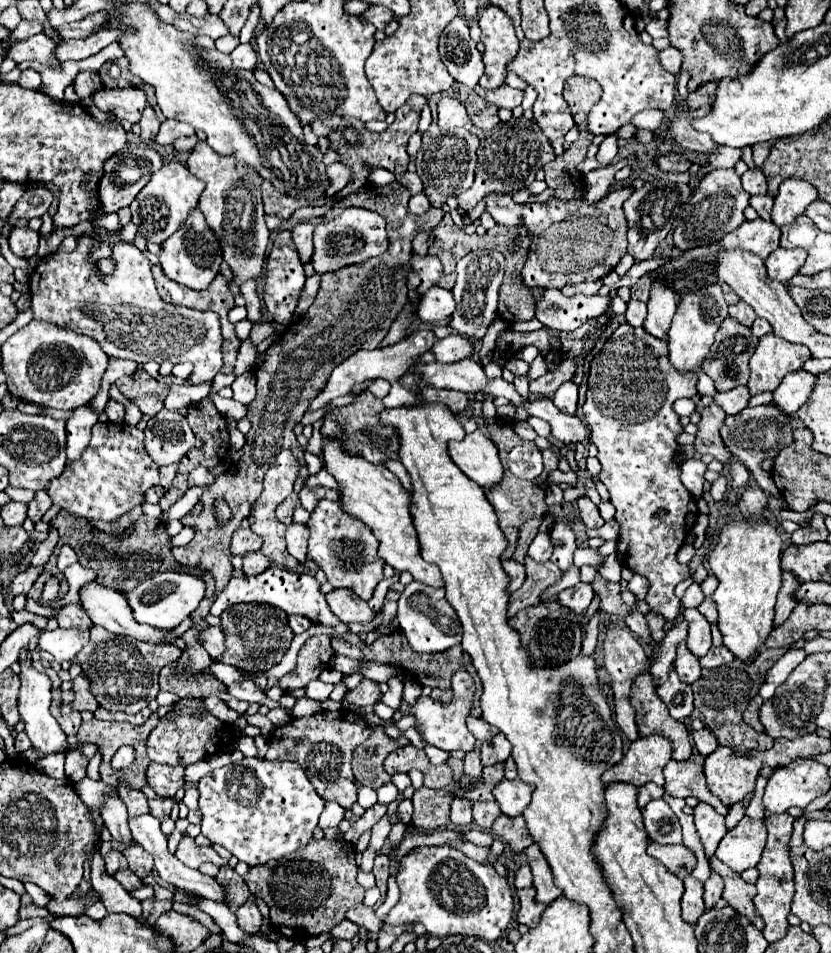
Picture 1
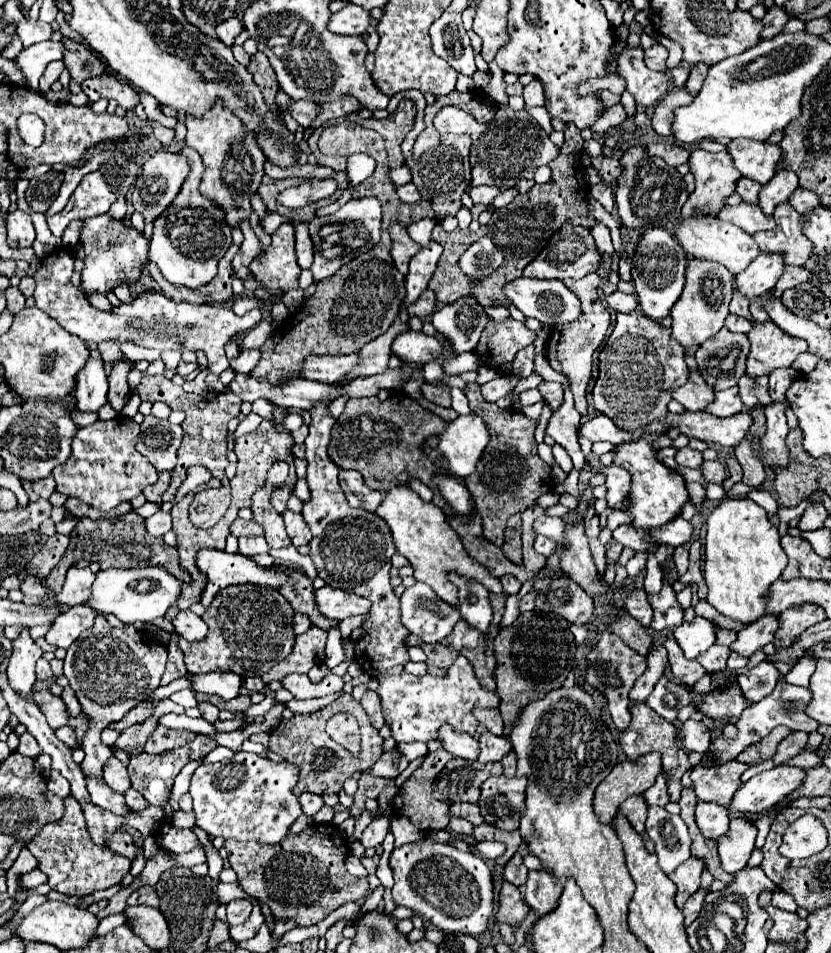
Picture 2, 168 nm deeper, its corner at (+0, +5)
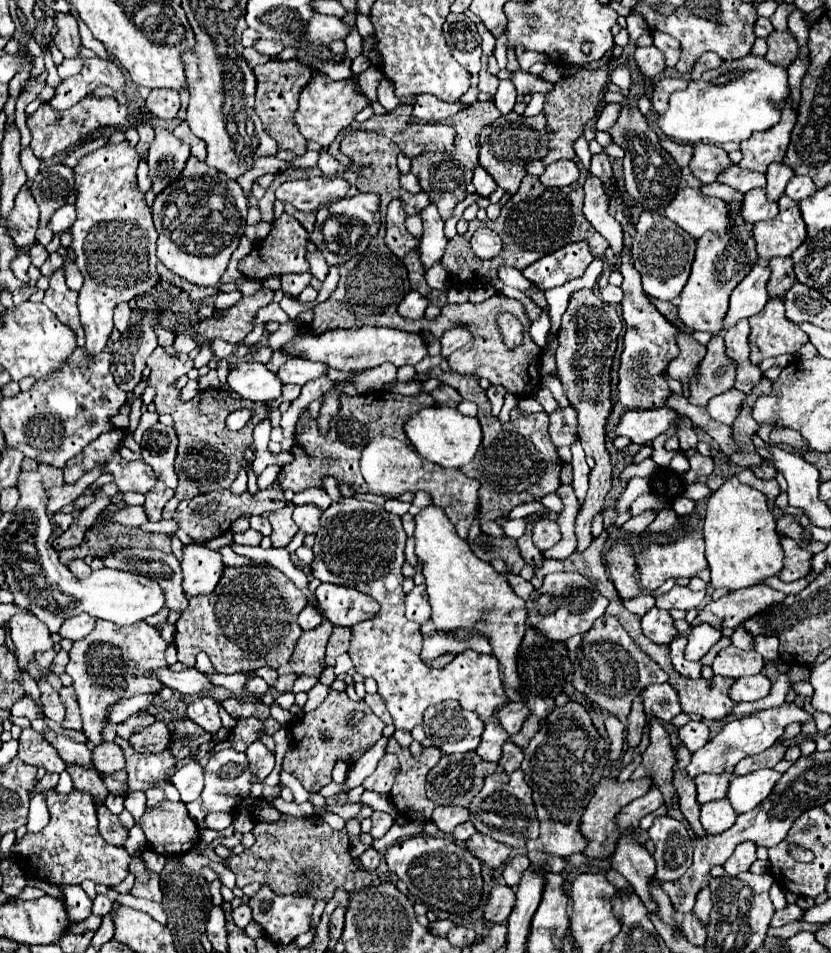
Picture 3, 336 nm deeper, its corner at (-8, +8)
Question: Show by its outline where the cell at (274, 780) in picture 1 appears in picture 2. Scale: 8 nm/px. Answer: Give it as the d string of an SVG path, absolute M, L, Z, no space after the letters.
M236 753L232 759L202 765L194 771L190 783L196 825L210 837L276 845L290 835L290 827L302 815L300 799L294 795L296 781L296 765L276 763L254 753Z

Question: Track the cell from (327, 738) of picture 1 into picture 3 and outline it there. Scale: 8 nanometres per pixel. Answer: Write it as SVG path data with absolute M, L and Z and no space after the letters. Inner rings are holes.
M330 690L326 700L316 710L304 714L304 718L296 720L296 724L290 728L294 742L284 756L282 770L296 776L308 792L318 792L320 788L330 784L332 780L330 772L334 768L334 762L338 758L348 762L350 754L358 750L366 752L370 746L374 746L382 738L382 728L384 728L384 722L366 706L366 702L352 702L346 692ZM358 710L364 710L364 718L354 726L348 726L348 716L352 716L352 712L358 712ZM322 732L328 732L330 738L322 740Z

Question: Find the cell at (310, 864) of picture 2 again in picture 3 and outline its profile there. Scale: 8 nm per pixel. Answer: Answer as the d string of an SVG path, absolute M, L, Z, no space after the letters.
M282 814L276 822L258 822L254 826L256 842L242 854L232 854L226 858L228 870L236 874L238 888L250 882L268 884L274 894L312 894L318 900L330 900L334 890L344 888L348 892L370 886L372 876L360 870L348 854L348 834L346 830L332 830L322 818L296 818Z

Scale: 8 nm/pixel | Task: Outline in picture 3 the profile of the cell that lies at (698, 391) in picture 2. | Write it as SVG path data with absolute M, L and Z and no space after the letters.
M676 326L676 330L678 330L676 342L678 342L680 354L672 360L672 364L668 364L668 374L680 380L682 384L688 384L696 376L696 368L706 354L706 346L696 342L684 328Z

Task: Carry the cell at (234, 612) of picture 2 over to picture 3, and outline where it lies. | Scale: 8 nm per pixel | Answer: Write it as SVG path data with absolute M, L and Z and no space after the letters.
M274 566L226 568L216 590L208 596L192 596L188 610L176 622L178 662L192 668L198 652L206 652L222 674L254 672L262 666L278 668L290 660L302 634L296 618L304 606L308 606L304 592Z

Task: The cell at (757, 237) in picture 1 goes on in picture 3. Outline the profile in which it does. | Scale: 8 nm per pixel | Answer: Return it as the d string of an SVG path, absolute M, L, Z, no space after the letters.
M750 190L744 194L744 204L742 204L742 216L748 224L754 224L758 220L770 220L778 212L776 202L768 202L766 190Z

